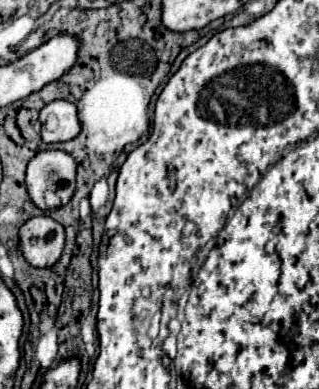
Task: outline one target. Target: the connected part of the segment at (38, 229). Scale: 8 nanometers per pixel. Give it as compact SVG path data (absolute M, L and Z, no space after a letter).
M41 215L31 217L19 229L19 249L33 267L51 267L61 257L65 229L55 219Z

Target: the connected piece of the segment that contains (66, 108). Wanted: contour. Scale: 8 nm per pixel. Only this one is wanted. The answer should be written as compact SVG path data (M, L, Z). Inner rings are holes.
M51 101L47 103L41 113L41 137L45 143L59 143L77 137L81 131L77 119L77 107L71 101Z

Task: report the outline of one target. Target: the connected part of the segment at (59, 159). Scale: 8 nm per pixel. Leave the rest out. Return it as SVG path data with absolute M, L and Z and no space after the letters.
M39 151L27 165L27 191L39 209L69 203L75 191L75 161L67 151Z

